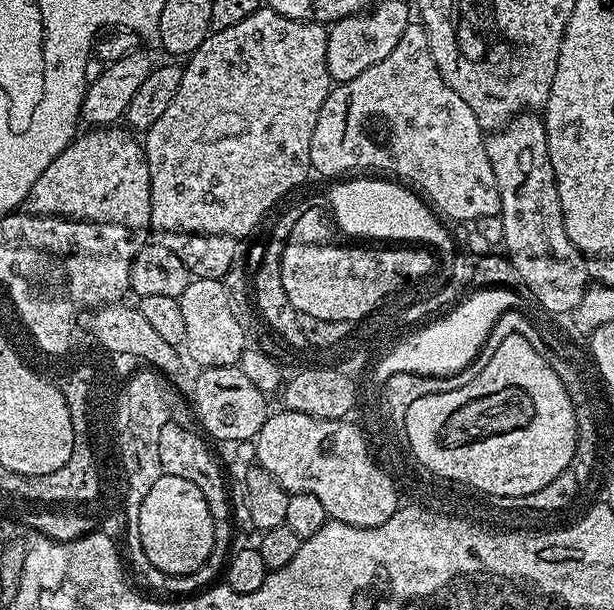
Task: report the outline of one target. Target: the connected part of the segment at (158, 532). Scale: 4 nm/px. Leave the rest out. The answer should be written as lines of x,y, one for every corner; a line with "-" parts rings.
160,476
160,481
154,484
148,491
148,496
140,505
140,542
143,544
143,551
147,553
149,560
160,569
174,575
191,574
196,572
196,568
200,568
200,564
204,564
208,560
208,556
214,547
214,511
208,500
204,500
204,492
200,492
200,488
196,488
196,484
192,484
192,480
184,480
180,476

